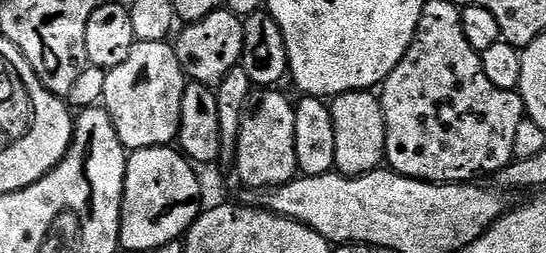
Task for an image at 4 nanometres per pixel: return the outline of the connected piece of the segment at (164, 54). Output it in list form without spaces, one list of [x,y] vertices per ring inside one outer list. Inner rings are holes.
[[[135,42],[132,53],[128,53],[128,61],[105,72],[104,78],[101,102],[112,117],[116,133],[127,152],[169,147],[177,140],[180,105],[188,80],[169,42]]]

